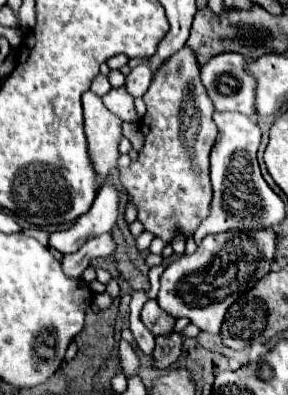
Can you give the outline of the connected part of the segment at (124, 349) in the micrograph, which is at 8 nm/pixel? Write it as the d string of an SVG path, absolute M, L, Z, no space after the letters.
M121 340L119 343L119 353L121 356L121 365L123 373L127 378L137 374L139 368L139 358L134 352L132 346L125 340Z

